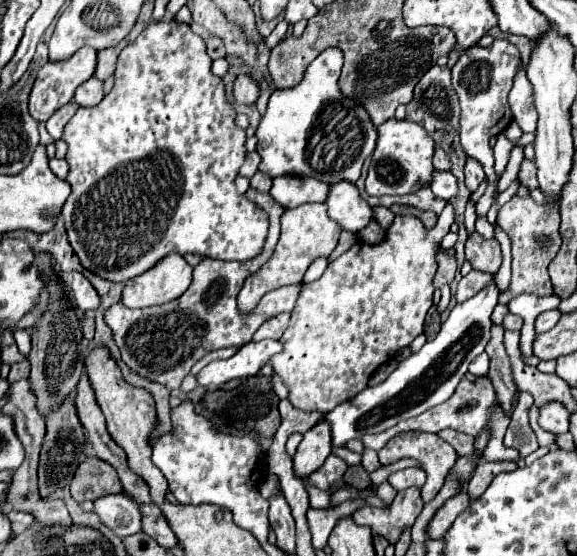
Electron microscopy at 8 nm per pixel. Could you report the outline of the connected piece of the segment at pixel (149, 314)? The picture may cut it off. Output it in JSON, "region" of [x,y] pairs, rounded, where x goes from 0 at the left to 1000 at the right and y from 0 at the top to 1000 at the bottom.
{"region":[[[432,340],[425,347],[438,365],[445,365],[466,387],[466,419],[456,451],[432,469],[383,469],[352,462],[334,484],[334,509],[328,520],[286,549],[269,549],[255,556],[224,556],[213,545],[196,549],[182,559],[182,577],[196,592],[199,617],[210,628],[210,646],[241,674],[282,689],[289,700],[310,700],[314,685],[328,674],[338,649],[352,638],[383,624],[421,624],[438,610],[438,599],[456,577],[480,563],[504,561],[511,538],[518,532],[522,511],[484,516],[461,527],[438,567],[418,567],[411,559],[411,527],[432,491],[445,487],[473,455],[485,424],[485,390],[490,372],[449,344]]]}

